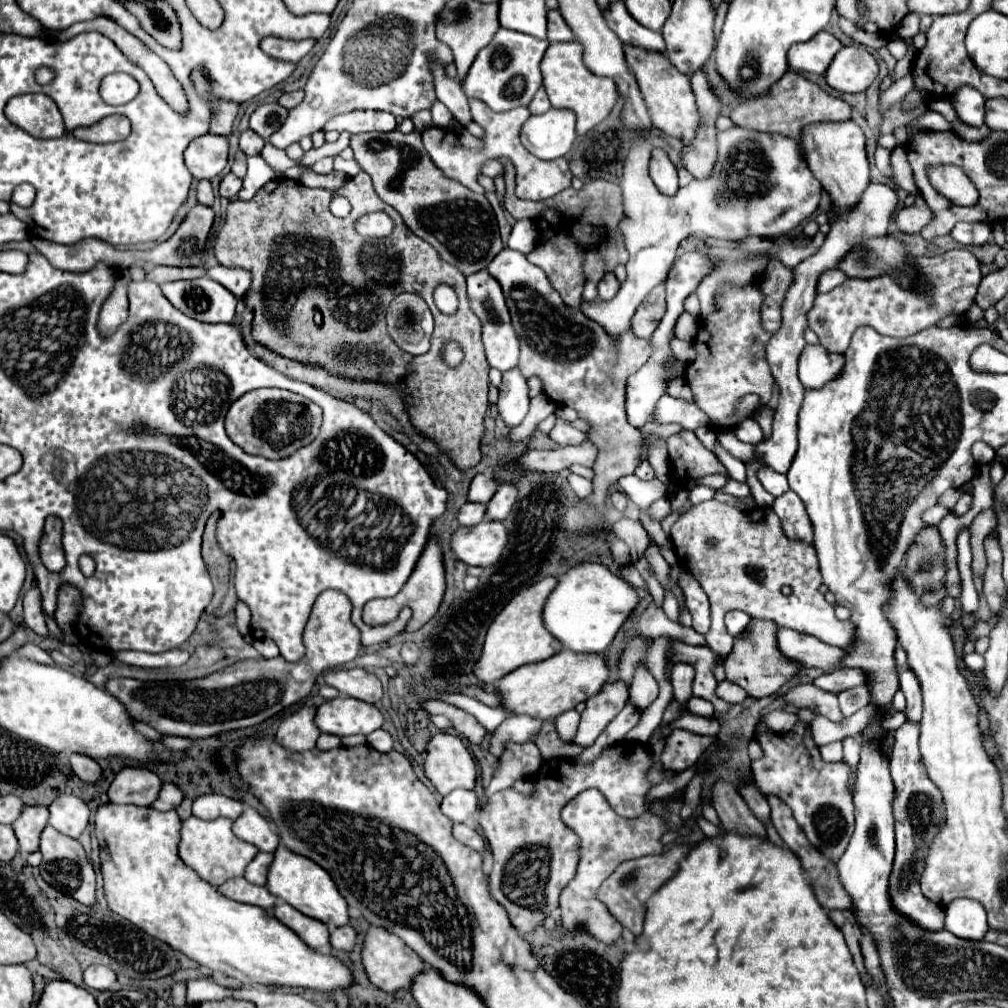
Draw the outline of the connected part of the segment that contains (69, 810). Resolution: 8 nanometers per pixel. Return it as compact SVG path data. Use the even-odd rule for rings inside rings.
M59 795L49 805L49 825L77 839L89 821L89 807L75 795Z

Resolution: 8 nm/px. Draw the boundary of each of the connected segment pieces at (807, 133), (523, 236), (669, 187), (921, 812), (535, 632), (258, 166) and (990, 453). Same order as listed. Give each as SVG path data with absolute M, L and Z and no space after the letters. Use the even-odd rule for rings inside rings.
M855 121L809 125L803 129L803 145L811 173L829 193L835 217L841 217L843 213L847 213L847 209L853 209L855 201L859 201L869 185L869 161L865 153L863 131Z
M521 219L513 226L507 247L527 255L537 245L537 241L539 233L534 222L530 219Z
M653 149L649 161L649 175L657 189L665 195L675 195L677 191L677 169L669 159L665 149Z
M905 723L895 731L895 745L891 753L891 779L895 785L895 801L893 801L893 813L895 813L895 827L901 827L901 847L895 853L895 865L891 873L889 893L893 907L903 913L905 917L913 919L923 929L943 929L943 909L937 907L933 901L927 901L919 889L919 877L923 873L923 859L927 855L929 843L945 823L945 807L941 799L941 791L935 787L935 783L929 779L919 753L919 725Z
M547 577L527 589L523 589L523 593L517 593L495 617L495 621L489 625L487 629L487 637L485 637L485 645L483 645L483 653L481 659L475 663L475 677L479 677L481 683L495 683L501 677L505 677L507 673L515 671L517 667L529 665L529 663L537 663L537 661L545 661L547 657L553 657L555 653L561 651L559 641L545 629L543 619L541 619L541 611L543 611L543 603L547 599L547 595L551 593L551 589L557 585L555 577Z
M261 155L249 157L247 159L247 175L243 177L243 187L241 187L237 197L247 201L247 199L251 199L255 195L255 191L259 187L263 187L265 183L275 181L275 179L277 179L277 171Z
M975 442L972 446L972 456L979 463L988 463L995 458L995 450L984 442Z

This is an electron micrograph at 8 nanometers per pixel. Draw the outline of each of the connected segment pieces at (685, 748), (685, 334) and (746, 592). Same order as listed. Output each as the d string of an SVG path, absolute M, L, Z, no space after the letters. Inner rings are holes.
M677 729L665 739L661 763L665 769L683 771L691 767L697 761L697 757L703 753L703 749L713 741L717 741L717 737L713 735L697 735L691 731Z
M683 313L677 321L677 327L675 327L675 333L679 335L679 339L685 339L685 341L693 341L695 339L695 333L697 333L697 319L689 313Z
M713 499L703 501L681 513L671 527L671 541L677 559L687 563L687 569L709 595L711 629L705 639L719 659L727 659L734 644L724 623L725 613L731 609L745 611L749 617L771 619L779 627L813 635L841 649L855 645L857 633L851 621L839 621L833 605L819 593L821 573L815 549L803 541L789 541L773 509L755 507L753 511L737 511ZM711 539L717 541L715 547L707 545ZM783 585L791 587L791 595L781 593Z

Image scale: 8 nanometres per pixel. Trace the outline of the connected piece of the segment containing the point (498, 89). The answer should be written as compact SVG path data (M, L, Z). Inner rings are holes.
M499 29L491 43L477 53L467 79L463 81L463 91L467 97L477 97L487 103L493 111L509 111L515 107L525 107L535 91L541 87L541 71L539 61L547 51L549 41L537 39L525 33L515 33L511 29Z

